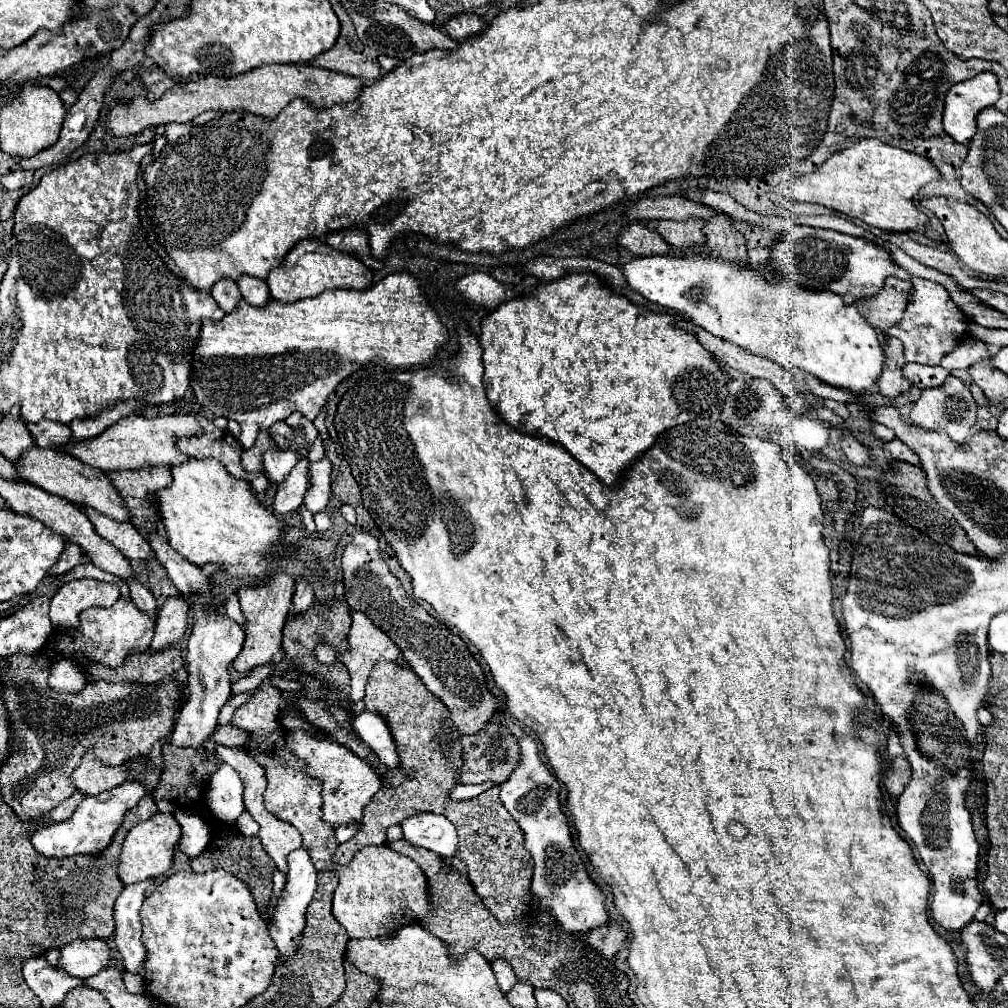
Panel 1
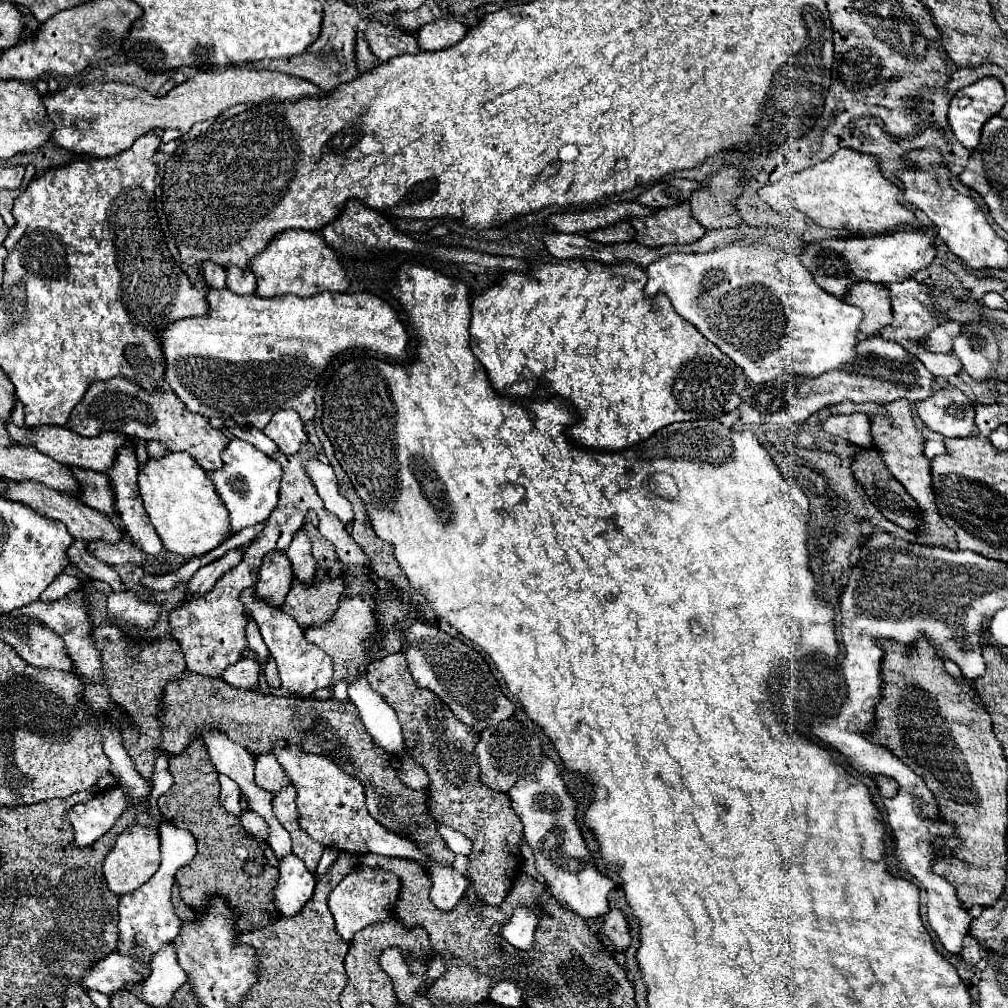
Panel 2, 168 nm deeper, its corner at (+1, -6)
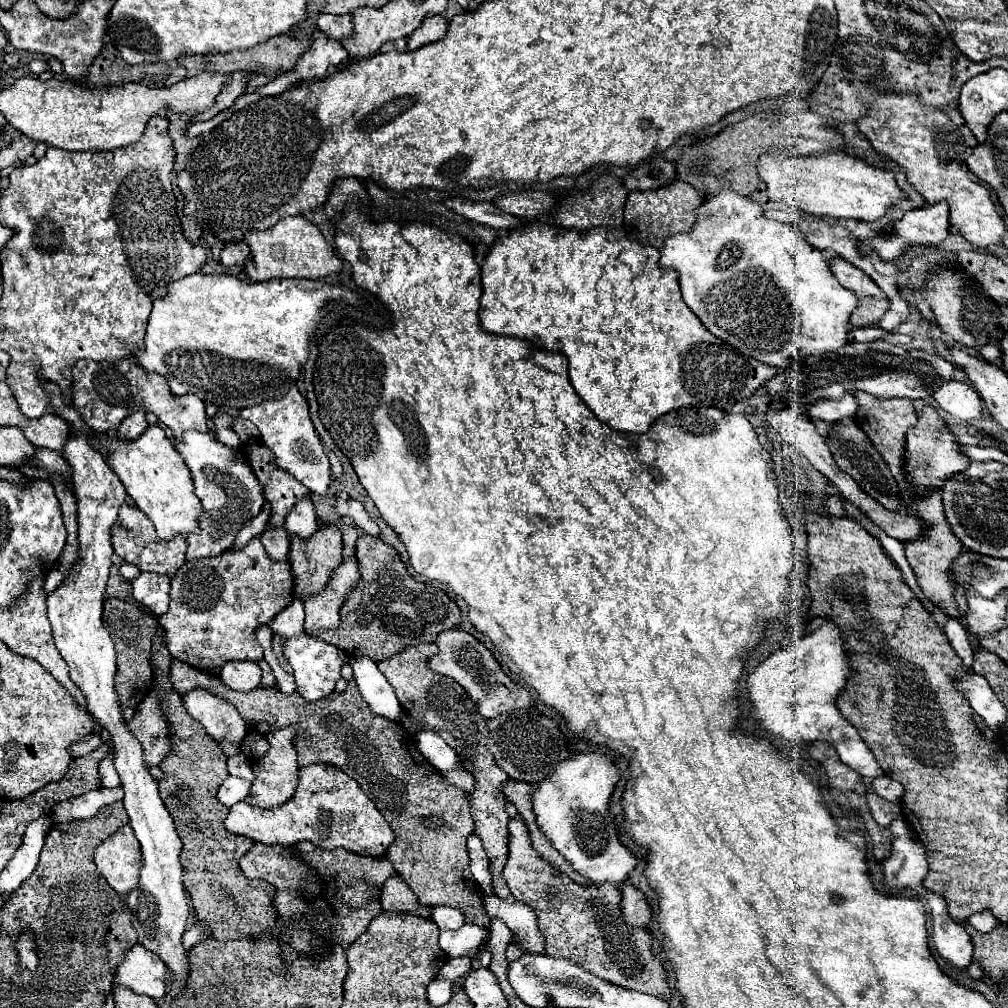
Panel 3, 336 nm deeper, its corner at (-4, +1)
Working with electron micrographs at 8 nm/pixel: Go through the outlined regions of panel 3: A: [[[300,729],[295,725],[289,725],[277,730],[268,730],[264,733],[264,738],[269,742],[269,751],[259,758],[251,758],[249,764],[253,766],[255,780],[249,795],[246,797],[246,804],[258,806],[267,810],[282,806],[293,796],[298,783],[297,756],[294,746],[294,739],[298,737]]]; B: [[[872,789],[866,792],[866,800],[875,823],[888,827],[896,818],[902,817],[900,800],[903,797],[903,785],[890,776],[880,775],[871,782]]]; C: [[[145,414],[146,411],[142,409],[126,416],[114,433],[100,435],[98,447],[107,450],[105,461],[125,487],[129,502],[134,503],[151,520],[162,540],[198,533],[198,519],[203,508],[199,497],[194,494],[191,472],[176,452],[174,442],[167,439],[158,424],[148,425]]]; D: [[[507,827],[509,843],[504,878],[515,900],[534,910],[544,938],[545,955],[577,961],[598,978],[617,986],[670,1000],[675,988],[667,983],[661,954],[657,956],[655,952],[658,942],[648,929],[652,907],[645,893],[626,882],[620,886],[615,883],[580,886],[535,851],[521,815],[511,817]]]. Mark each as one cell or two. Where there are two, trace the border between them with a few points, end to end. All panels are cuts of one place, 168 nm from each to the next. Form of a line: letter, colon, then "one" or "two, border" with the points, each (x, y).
A: one
B: two, border (873, 788), (877, 794), (885, 799), (899, 802)
C: two, border (147, 424), (140, 435), (130, 440), (122, 439), (113, 433)
D: two, border (619, 886), (621, 891), (620, 907), (623, 918), (632, 926), (647, 927)

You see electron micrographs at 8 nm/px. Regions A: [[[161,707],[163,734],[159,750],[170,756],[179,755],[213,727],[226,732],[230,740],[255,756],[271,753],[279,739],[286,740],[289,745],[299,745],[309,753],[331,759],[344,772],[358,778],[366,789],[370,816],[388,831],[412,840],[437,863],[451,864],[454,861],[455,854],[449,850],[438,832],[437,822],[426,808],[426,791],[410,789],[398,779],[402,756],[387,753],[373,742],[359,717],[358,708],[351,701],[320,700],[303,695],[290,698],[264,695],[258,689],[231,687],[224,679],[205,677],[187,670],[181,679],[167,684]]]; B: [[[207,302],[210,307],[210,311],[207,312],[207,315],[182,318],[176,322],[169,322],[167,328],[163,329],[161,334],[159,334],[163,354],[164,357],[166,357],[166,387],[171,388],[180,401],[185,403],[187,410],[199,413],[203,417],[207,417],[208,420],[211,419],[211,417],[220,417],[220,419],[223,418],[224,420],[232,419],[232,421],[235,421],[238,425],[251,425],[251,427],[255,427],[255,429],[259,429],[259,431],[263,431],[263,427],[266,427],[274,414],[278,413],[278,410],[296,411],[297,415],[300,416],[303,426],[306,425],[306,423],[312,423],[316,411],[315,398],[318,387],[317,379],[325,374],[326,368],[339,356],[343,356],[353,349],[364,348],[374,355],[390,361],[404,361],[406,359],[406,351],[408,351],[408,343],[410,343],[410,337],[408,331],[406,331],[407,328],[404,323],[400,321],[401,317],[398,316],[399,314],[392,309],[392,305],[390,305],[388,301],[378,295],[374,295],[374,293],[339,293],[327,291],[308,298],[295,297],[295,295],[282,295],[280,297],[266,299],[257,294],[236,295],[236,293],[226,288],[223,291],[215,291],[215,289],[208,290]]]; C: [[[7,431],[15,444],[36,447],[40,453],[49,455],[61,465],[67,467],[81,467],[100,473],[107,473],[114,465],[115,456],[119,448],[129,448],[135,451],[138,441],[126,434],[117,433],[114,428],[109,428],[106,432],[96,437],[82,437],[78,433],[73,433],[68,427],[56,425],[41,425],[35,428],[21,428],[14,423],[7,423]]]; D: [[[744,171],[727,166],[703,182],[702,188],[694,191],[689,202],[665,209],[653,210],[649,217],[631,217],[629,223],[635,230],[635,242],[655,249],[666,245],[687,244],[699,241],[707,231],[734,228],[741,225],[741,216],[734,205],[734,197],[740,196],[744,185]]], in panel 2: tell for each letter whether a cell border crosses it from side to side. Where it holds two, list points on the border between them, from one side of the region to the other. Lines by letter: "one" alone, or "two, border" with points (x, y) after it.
A: one
B: one
C: one
D: two, border (689, 202), (691, 214), (707, 230)

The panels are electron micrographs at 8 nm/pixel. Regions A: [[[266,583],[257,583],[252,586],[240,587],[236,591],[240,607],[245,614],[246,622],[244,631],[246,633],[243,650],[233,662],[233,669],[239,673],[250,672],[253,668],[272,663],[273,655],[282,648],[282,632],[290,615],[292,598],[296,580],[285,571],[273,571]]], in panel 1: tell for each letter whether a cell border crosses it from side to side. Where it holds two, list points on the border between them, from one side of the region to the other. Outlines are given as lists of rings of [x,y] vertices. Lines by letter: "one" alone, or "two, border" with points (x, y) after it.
A: one

